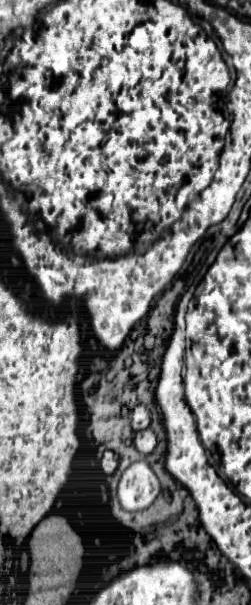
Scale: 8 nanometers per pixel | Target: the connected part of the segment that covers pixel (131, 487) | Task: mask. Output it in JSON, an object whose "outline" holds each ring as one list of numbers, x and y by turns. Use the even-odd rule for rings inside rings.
{"outline":[[146,461,132,463,120,477,118,501,126,511,142,511,154,503,160,483]]}

